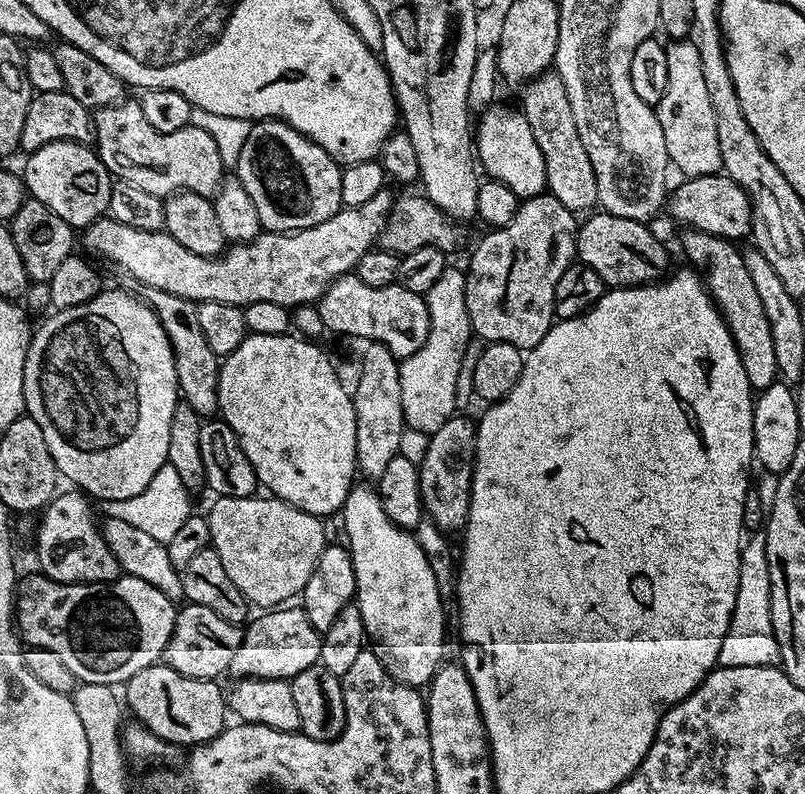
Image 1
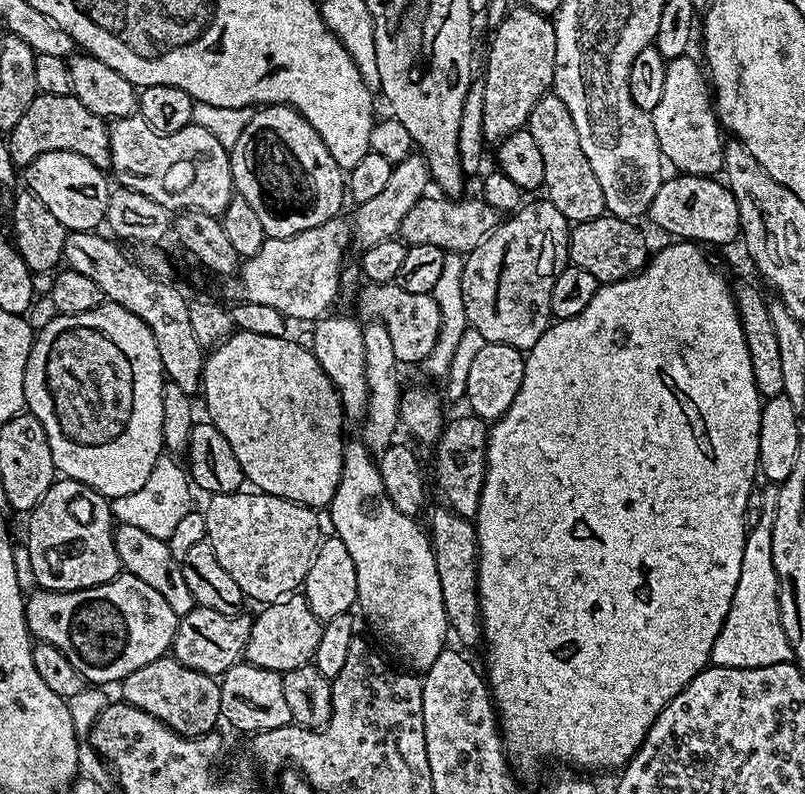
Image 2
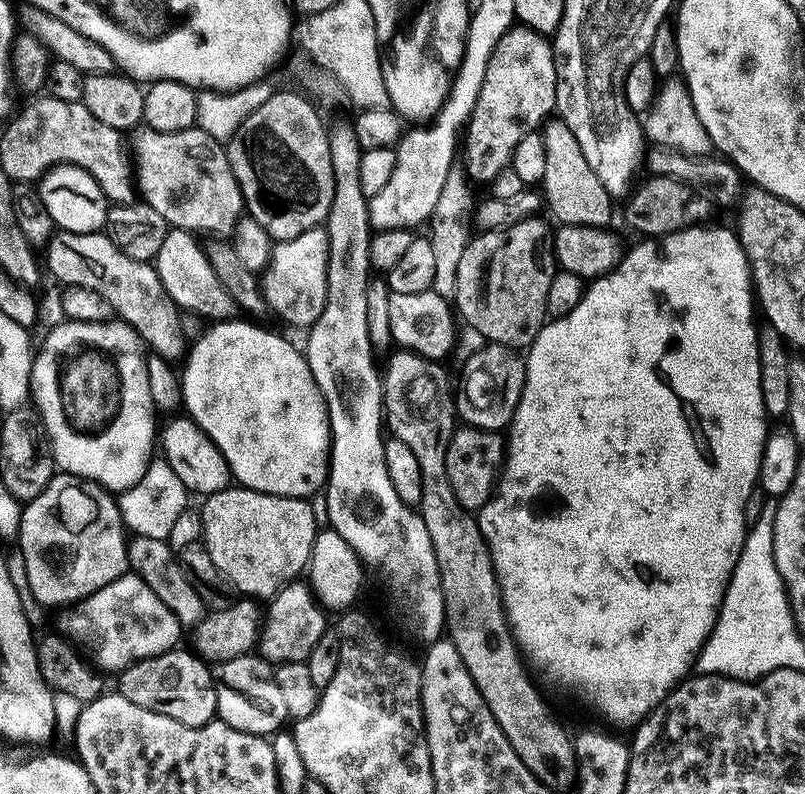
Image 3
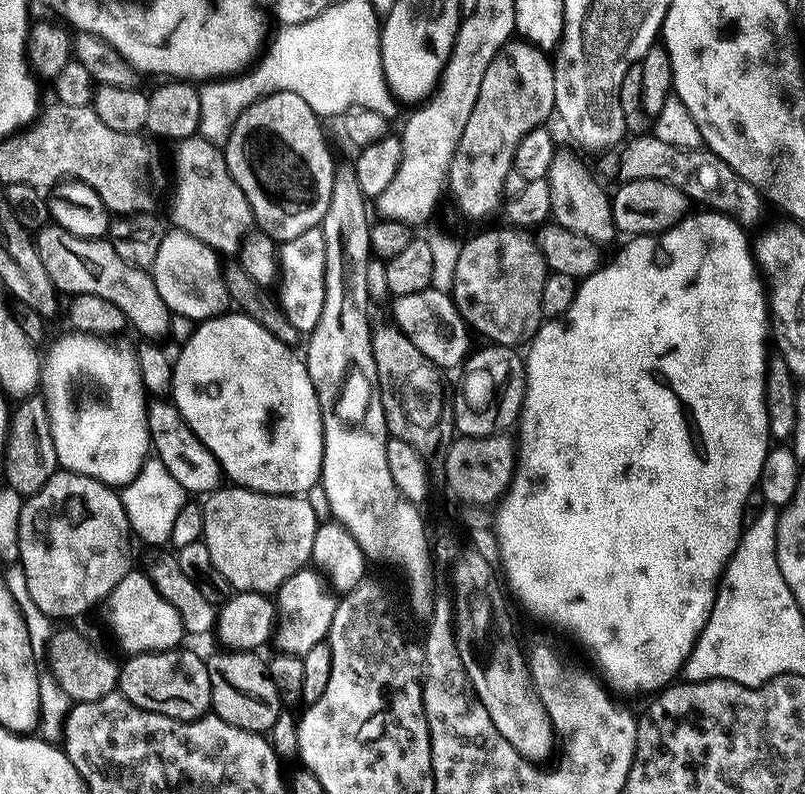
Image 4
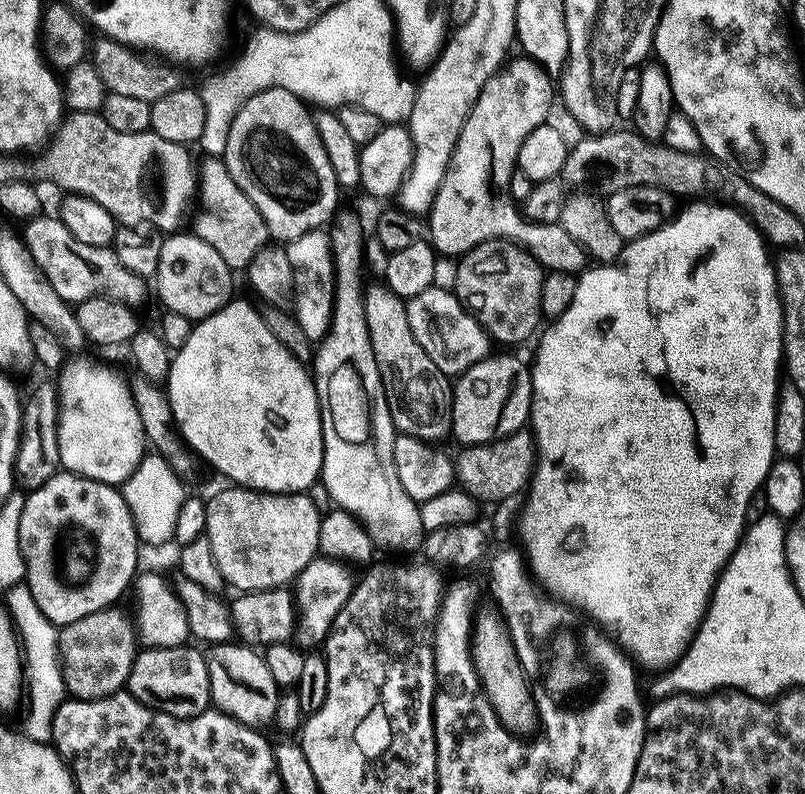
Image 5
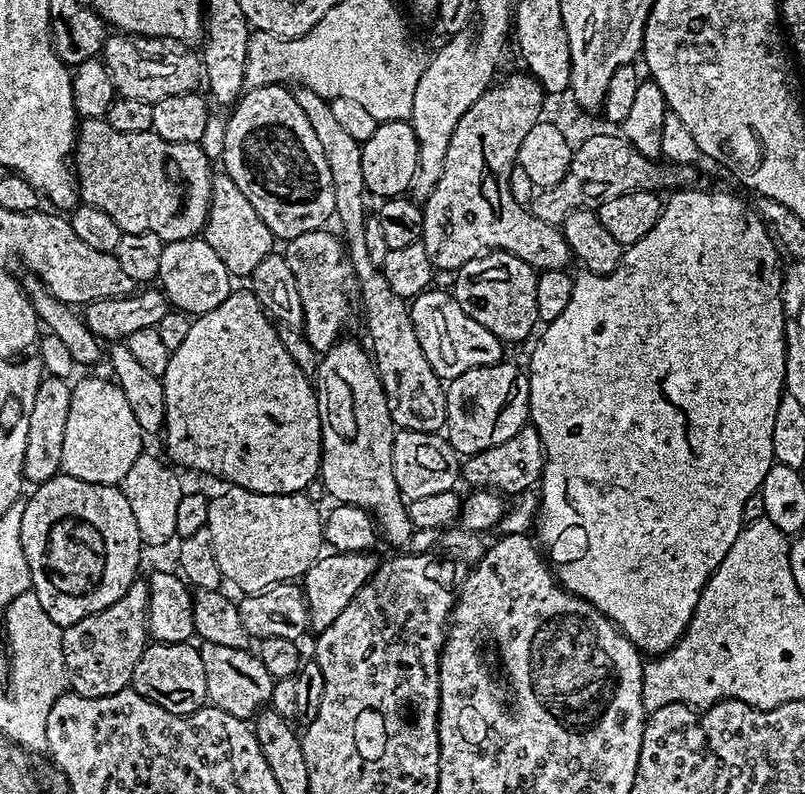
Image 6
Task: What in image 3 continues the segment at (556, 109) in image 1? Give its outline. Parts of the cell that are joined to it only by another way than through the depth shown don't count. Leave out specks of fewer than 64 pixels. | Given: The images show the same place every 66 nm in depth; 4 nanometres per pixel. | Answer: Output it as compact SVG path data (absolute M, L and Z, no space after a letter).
M552 118L543 125L542 135L546 150L542 196L547 207L549 204L553 214L560 219L559 223L564 226L577 224L595 228L611 225L614 197L606 190L606 186L602 186L602 182L598 182L598 174L590 170L590 162L586 162L586 154L582 154L582 146L578 146L574 130L570 130L564 120Z

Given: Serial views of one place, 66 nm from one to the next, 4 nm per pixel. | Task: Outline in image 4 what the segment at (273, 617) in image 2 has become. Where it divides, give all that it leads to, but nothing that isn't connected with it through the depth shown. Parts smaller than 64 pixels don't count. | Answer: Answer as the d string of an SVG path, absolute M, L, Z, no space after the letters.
M305 566L290 578L286 578L284 585L275 593L274 603L276 606L274 644L276 642L277 653L303 658L311 648L327 641L338 602L326 589L319 572Z

